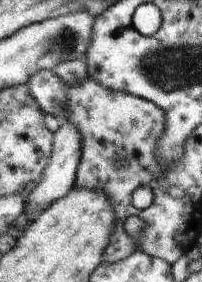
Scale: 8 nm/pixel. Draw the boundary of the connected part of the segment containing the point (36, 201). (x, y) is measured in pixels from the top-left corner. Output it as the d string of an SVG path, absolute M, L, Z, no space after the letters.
M66 120L62 122L60 128L53 133L52 159L48 168L44 170L42 180L25 196L26 214L30 214L40 208L48 209L53 202L60 201L69 190L76 186L76 174L78 165L81 164L83 150L82 133L76 123Z

